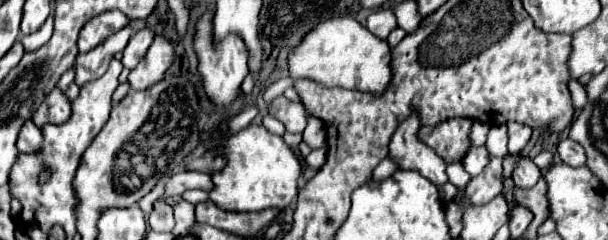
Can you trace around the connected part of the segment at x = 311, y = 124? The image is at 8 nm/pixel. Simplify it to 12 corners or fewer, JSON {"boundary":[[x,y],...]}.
{"boundary":[[310,117],[302,136],[312,150],[326,146],[325,126]]}

